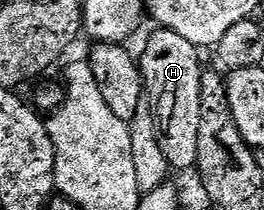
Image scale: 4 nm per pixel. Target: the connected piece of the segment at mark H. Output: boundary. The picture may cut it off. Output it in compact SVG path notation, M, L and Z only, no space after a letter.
M162 27L147 41L143 58L138 58L138 67L143 74L143 88L154 93L156 123L162 151L170 168L175 171L194 170L199 159L199 132L203 105L203 65L199 62L200 50L189 39L177 35L177 31Z

